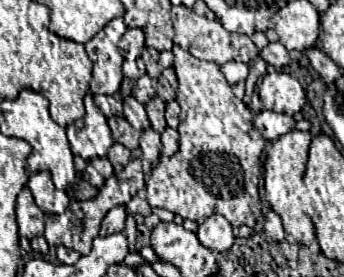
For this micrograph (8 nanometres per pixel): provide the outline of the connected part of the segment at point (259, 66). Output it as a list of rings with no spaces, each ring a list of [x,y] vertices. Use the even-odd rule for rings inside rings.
[[[260,57],[249,68],[249,75],[245,82],[245,96],[243,97],[243,102],[249,107],[252,107],[251,98],[255,92],[256,82],[261,75],[265,74],[266,68],[267,63]]]

